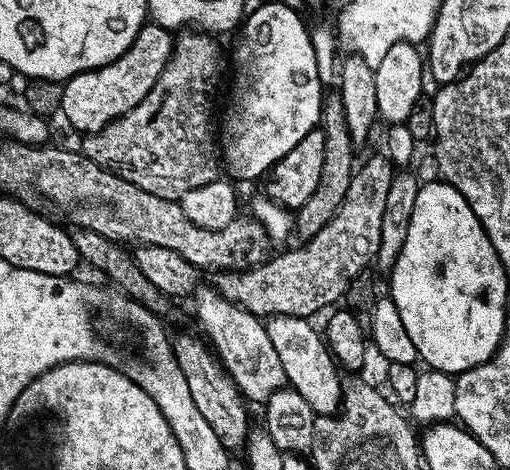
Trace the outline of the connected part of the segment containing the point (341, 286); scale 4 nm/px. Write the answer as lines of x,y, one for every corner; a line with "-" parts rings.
384,154
372,156
364,165
357,167
352,173
350,190
346,190
346,198
342,198
342,206
338,206
338,214
326,222
326,226
318,234
309,237
301,248
292,248
281,256
273,255
267,262
256,268
241,272
215,273
214,287
221,296
231,304
238,304
246,311
261,318
274,316
302,316
315,317
315,312
323,308
331,309
332,303
343,301
344,291
358,278
358,274
369,271
370,265
378,254
378,246
382,242
382,213
386,207
386,194
390,194
390,182
394,175
394,165

